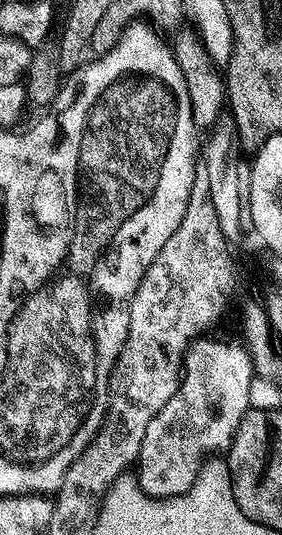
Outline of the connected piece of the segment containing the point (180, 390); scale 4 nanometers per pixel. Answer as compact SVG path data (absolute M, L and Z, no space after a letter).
M198 337L186 348L182 357L180 378L172 397L148 421L144 429L144 437L140 441L140 455L136 460L136 486L152 499L173 499L194 486L203 463L229 448L244 413L251 410L248 389L256 370L247 348L241 342L229 343L226 339L206 338Z

